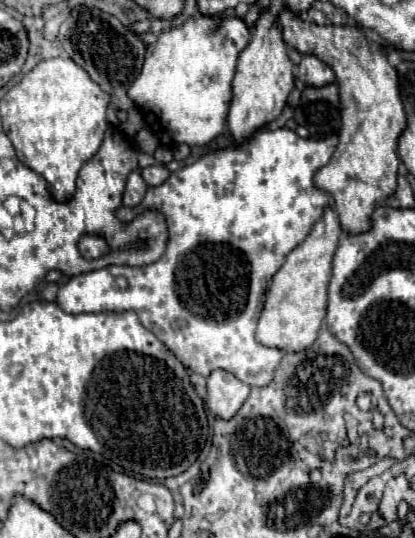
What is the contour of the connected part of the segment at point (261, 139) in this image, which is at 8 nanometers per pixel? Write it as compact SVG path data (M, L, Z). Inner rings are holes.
M279 127L275 131L263 129L241 147L229 145L223 151L207 153L195 163L181 167L179 171L171 173L165 183L149 187L141 205L117 209L117 219L121 223L129 223L147 209L163 213L169 239L161 259L143 267L109 265L75 275L59 289L57 305L73 313L133 309L141 323L155 333L155 337L159 337L159 341L163 341L187 369L203 377L207 377L211 369L227 369L239 377L239 381L251 387L269 385L275 367L285 353L263 347L255 341L257 319L263 311L273 275L279 271L285 257L309 235L311 227L317 219L321 219L325 207L329 205L329 195L313 185L313 175L331 159L335 147L337 135L327 139L301 139L287 127Z

